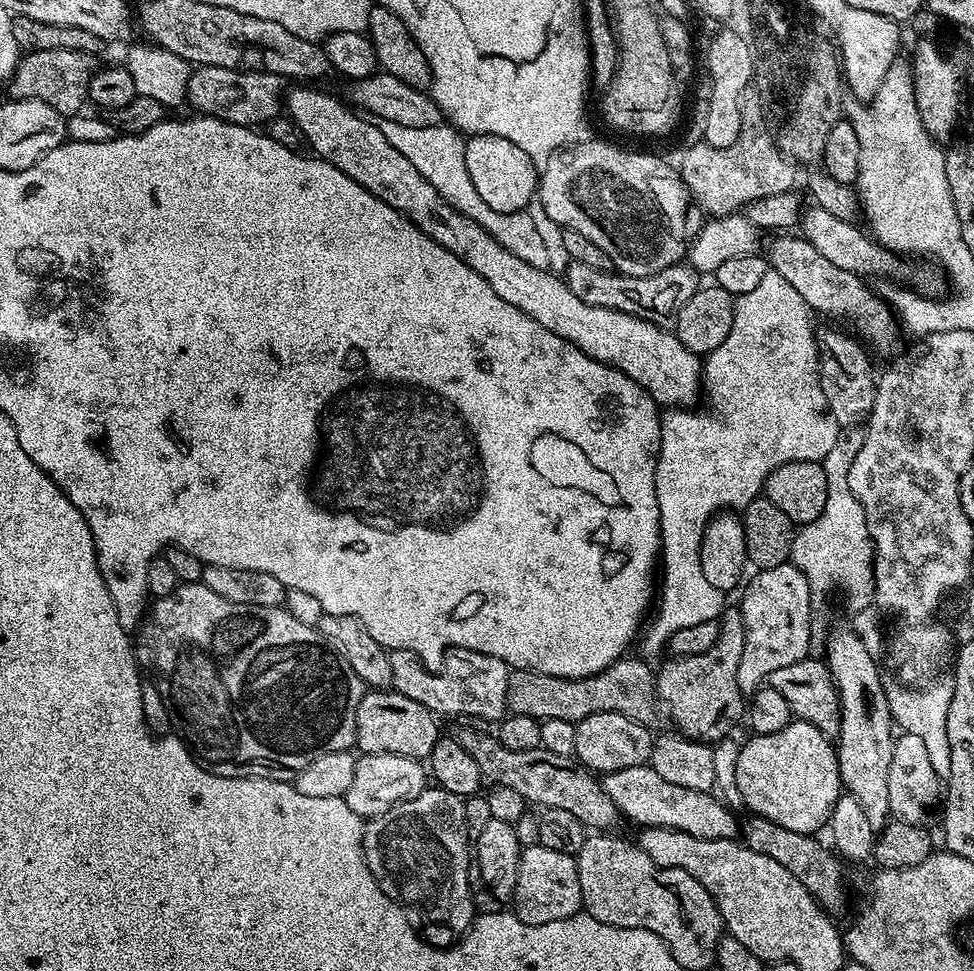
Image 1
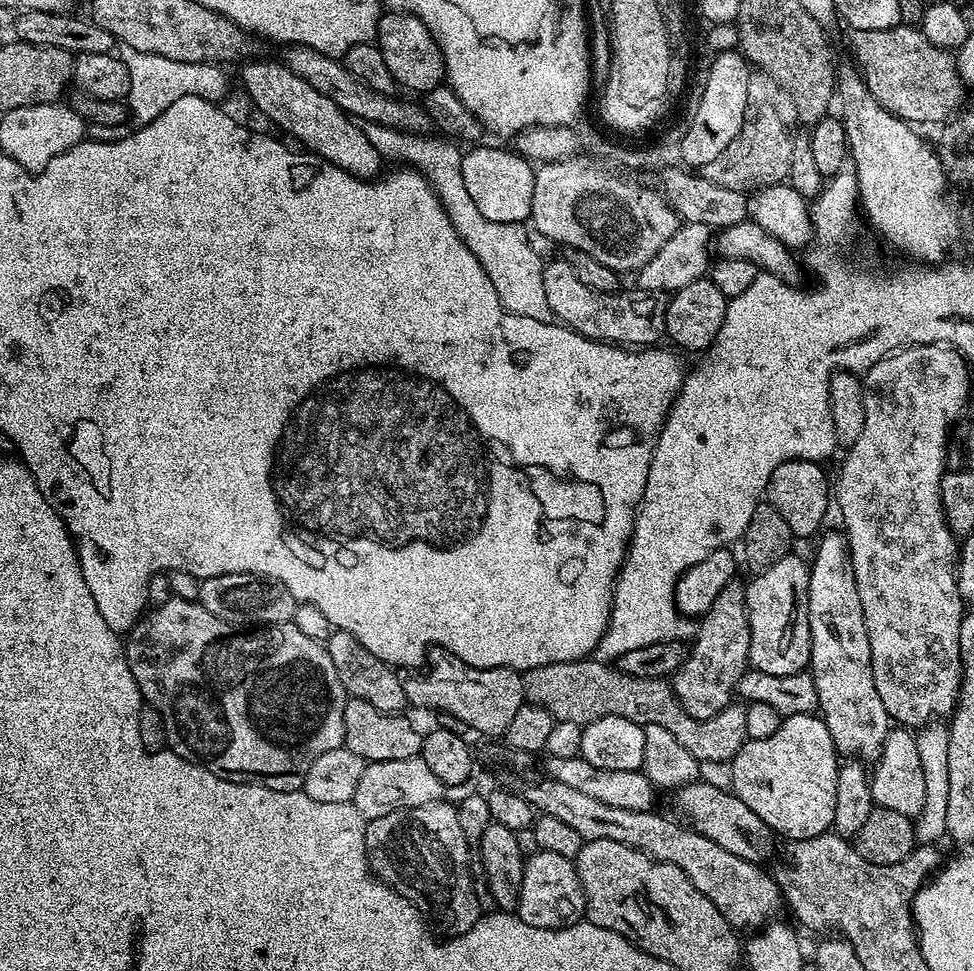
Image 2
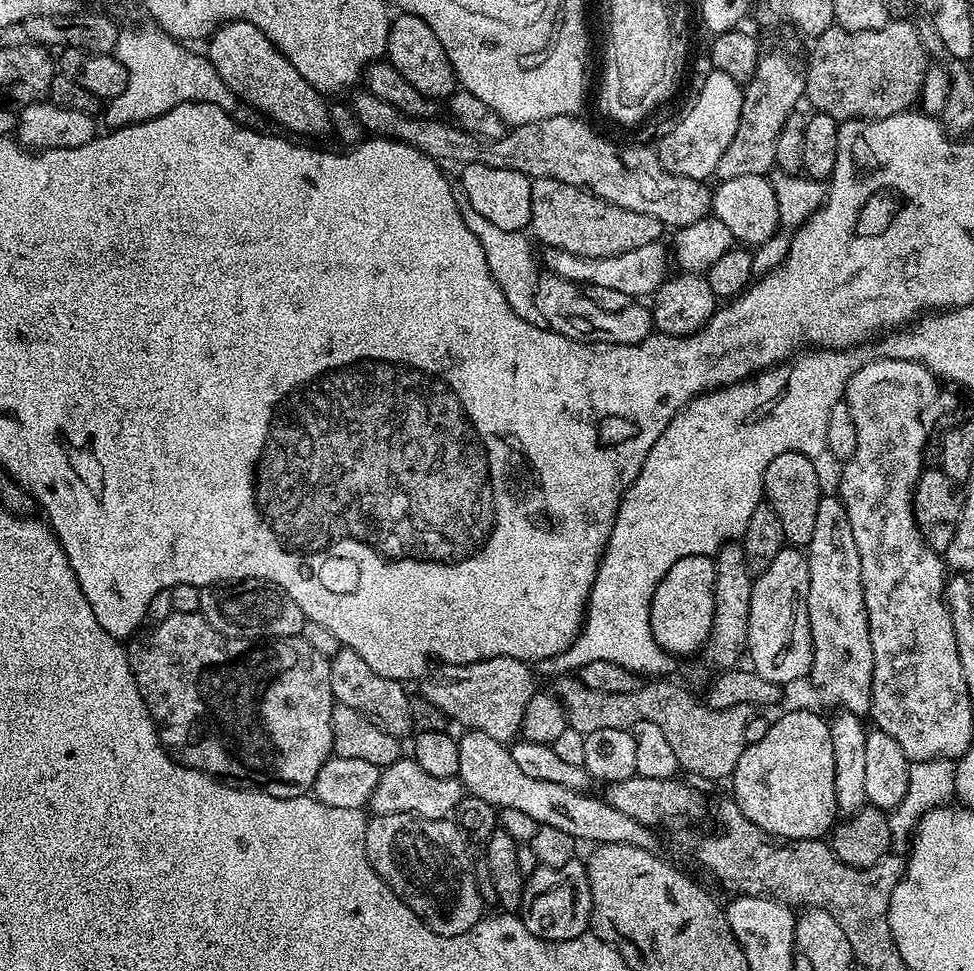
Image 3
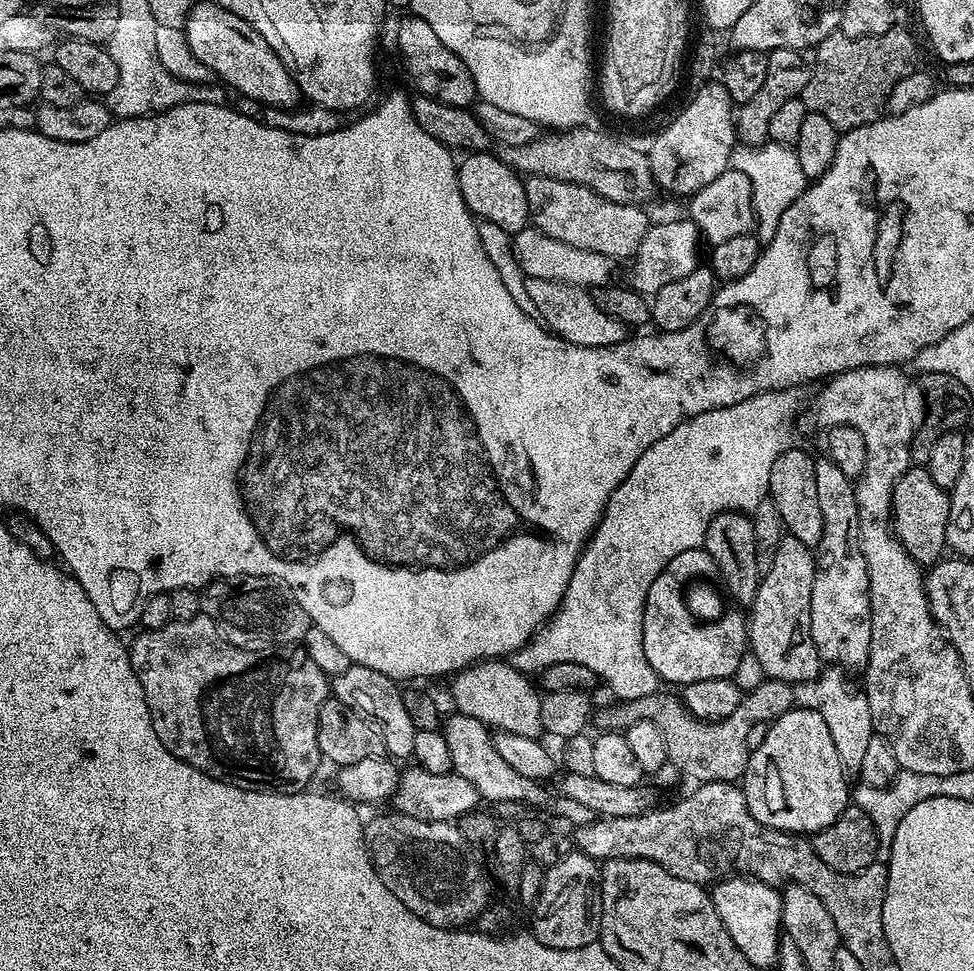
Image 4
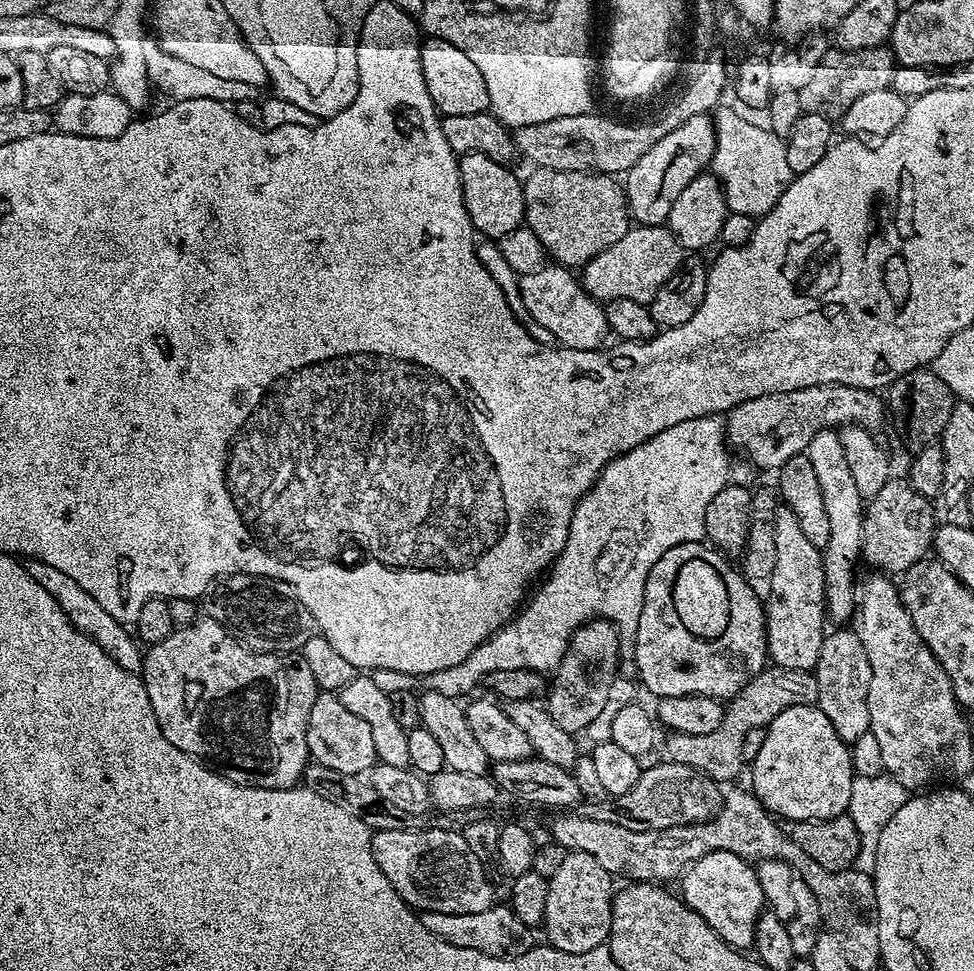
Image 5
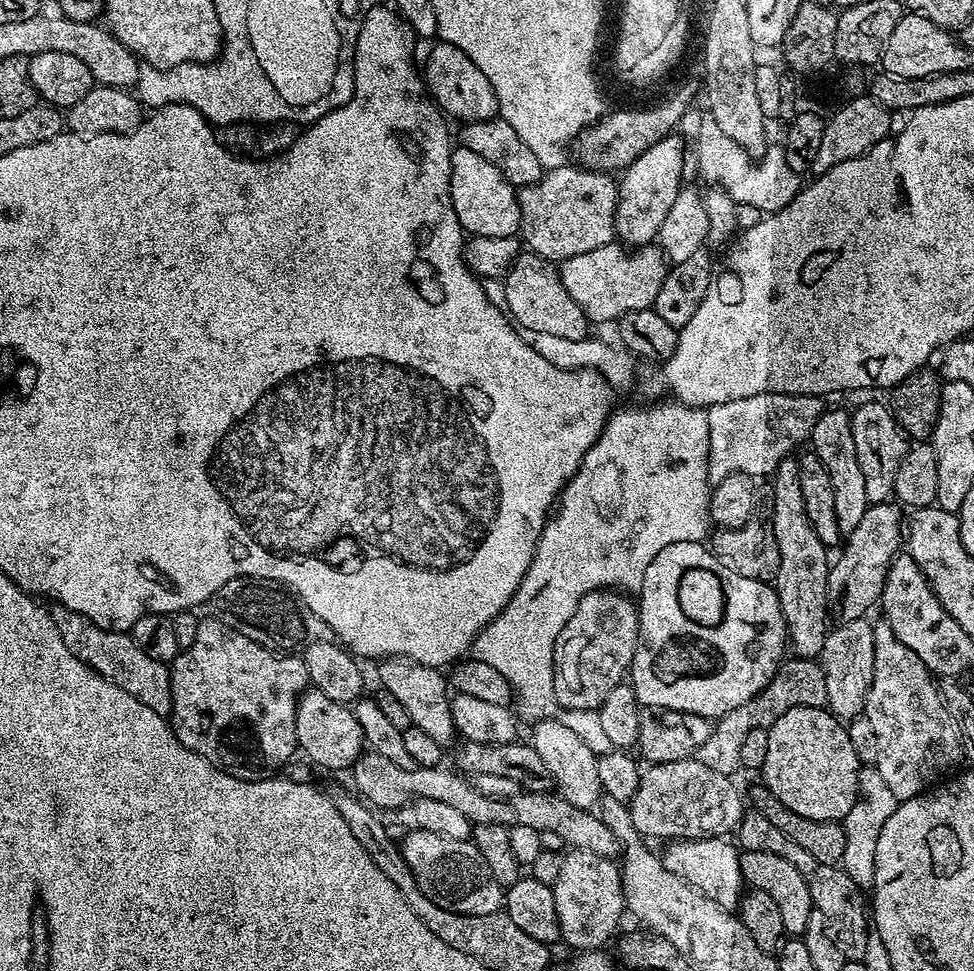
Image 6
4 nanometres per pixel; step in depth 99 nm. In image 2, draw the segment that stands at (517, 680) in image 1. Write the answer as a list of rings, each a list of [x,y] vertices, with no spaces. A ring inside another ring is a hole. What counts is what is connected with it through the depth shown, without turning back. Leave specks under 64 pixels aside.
[[[599,658],[538,666],[523,673],[523,678],[525,701],[534,706],[542,706],[542,710],[550,713],[557,722],[585,725],[598,718],[613,716],[630,718],[630,722],[635,724],[662,726],[665,730],[670,730],[670,734],[674,734],[674,738],[678,738],[678,742],[682,742],[682,746],[686,746],[686,750],[690,750],[690,754],[694,754],[694,758],[705,765],[727,765],[748,739],[746,707],[743,703],[733,702],[714,714],[714,718],[699,720],[682,710],[668,680],[634,678]]]

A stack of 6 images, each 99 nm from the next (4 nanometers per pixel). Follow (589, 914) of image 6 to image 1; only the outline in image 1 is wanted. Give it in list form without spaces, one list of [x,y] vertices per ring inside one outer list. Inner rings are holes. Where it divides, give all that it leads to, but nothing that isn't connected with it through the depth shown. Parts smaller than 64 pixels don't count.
[[[540,843],[524,848],[520,853],[518,886],[510,901],[516,916],[527,924],[558,922],[575,916],[582,908],[582,890],[578,886],[578,866],[575,856],[550,850]]]

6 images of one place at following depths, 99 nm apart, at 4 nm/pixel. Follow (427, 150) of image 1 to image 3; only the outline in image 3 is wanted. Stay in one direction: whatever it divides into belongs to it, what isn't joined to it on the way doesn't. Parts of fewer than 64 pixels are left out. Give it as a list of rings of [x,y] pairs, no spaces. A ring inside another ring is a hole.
[[[460,200],[460,213],[462,222],[470,226],[470,234],[478,238],[486,254],[486,262],[490,266],[492,277],[498,282],[502,294],[506,294],[506,302],[510,302],[514,314],[518,314],[518,318],[531,324],[540,324],[541,318],[536,305],[536,284],[540,281],[542,272],[538,267],[537,253],[536,256],[532,253],[533,241],[528,241],[524,232],[501,230],[499,226],[494,226],[494,222],[486,222],[486,218],[482,218],[482,214],[478,214],[478,210],[474,210],[474,206],[470,206],[468,200]]]

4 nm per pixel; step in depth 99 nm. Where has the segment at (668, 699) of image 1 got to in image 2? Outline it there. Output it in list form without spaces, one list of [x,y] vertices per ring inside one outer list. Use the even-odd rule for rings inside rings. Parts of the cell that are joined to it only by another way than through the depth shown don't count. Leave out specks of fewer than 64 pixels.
[[[733,578],[729,584],[722,586],[718,598],[714,598],[714,606],[710,606],[710,610],[699,617],[698,624],[700,633],[696,641],[691,641],[691,654],[676,675],[671,677],[670,683],[682,710],[694,718],[705,720],[714,718],[714,714],[733,703],[736,684],[749,667],[750,622],[745,585]]]

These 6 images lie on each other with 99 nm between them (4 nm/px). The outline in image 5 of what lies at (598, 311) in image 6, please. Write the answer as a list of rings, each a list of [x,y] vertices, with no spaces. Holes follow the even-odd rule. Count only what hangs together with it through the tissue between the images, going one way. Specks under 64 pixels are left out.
[[[642,224],[639,226],[629,227],[626,234],[622,234],[622,238],[618,238],[618,242],[614,242],[614,246],[610,246],[606,250],[602,250],[602,254],[598,254],[593,260],[589,260],[583,265],[582,283],[584,289],[598,301],[607,302],[614,298],[630,298],[634,302],[642,302],[643,304],[651,304],[654,294],[658,294],[667,280],[672,277],[675,272],[680,271],[680,265],[685,259],[685,249],[680,247],[676,236],[667,226],[658,224]]]

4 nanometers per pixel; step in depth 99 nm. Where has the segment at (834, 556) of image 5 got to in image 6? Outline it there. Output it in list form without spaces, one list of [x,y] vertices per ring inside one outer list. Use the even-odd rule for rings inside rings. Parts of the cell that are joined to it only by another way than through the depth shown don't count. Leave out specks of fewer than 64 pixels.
[[[829,407],[814,422],[810,433],[811,451],[818,458],[822,458],[822,466],[826,466],[826,474],[830,474],[830,486],[834,486],[834,511],[838,517],[838,530],[842,534],[850,533],[854,526],[858,526],[862,514],[866,514],[869,506],[866,482],[858,467],[858,454],[854,454],[854,436],[850,434],[851,421],[851,415],[847,411]]]

